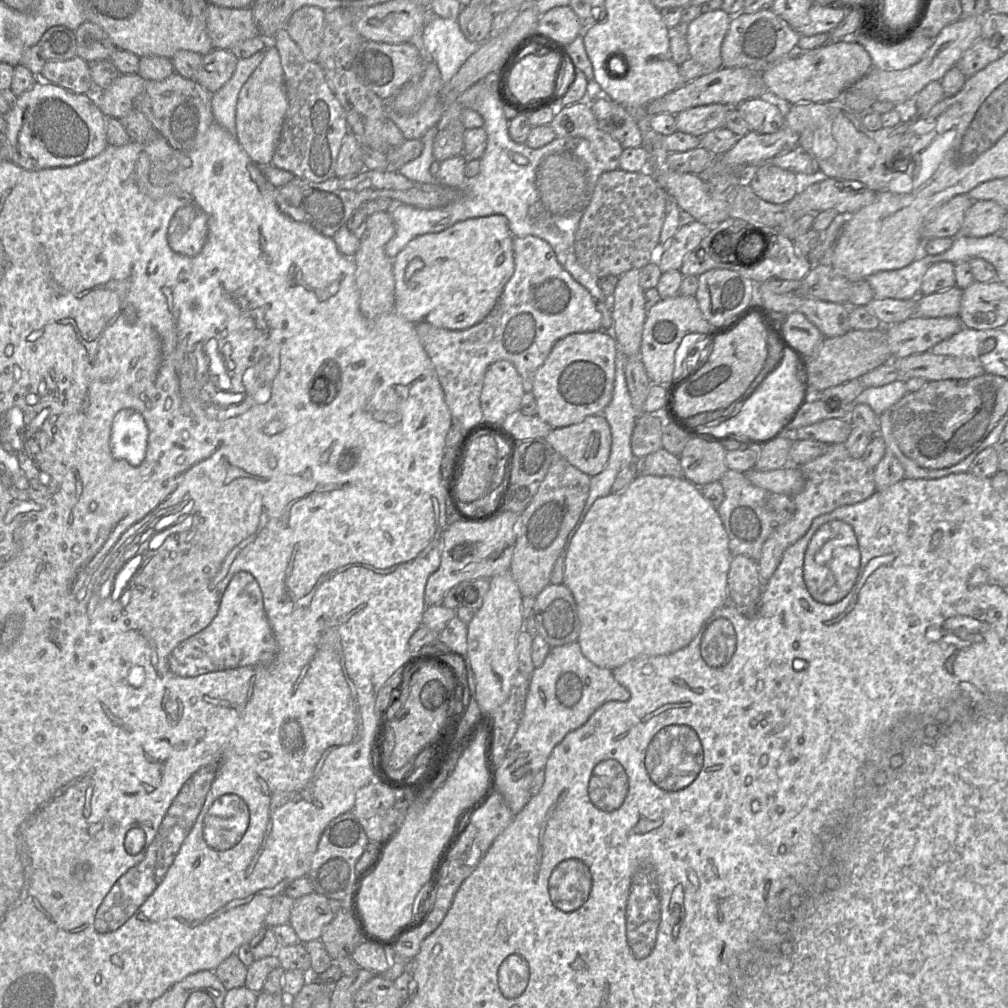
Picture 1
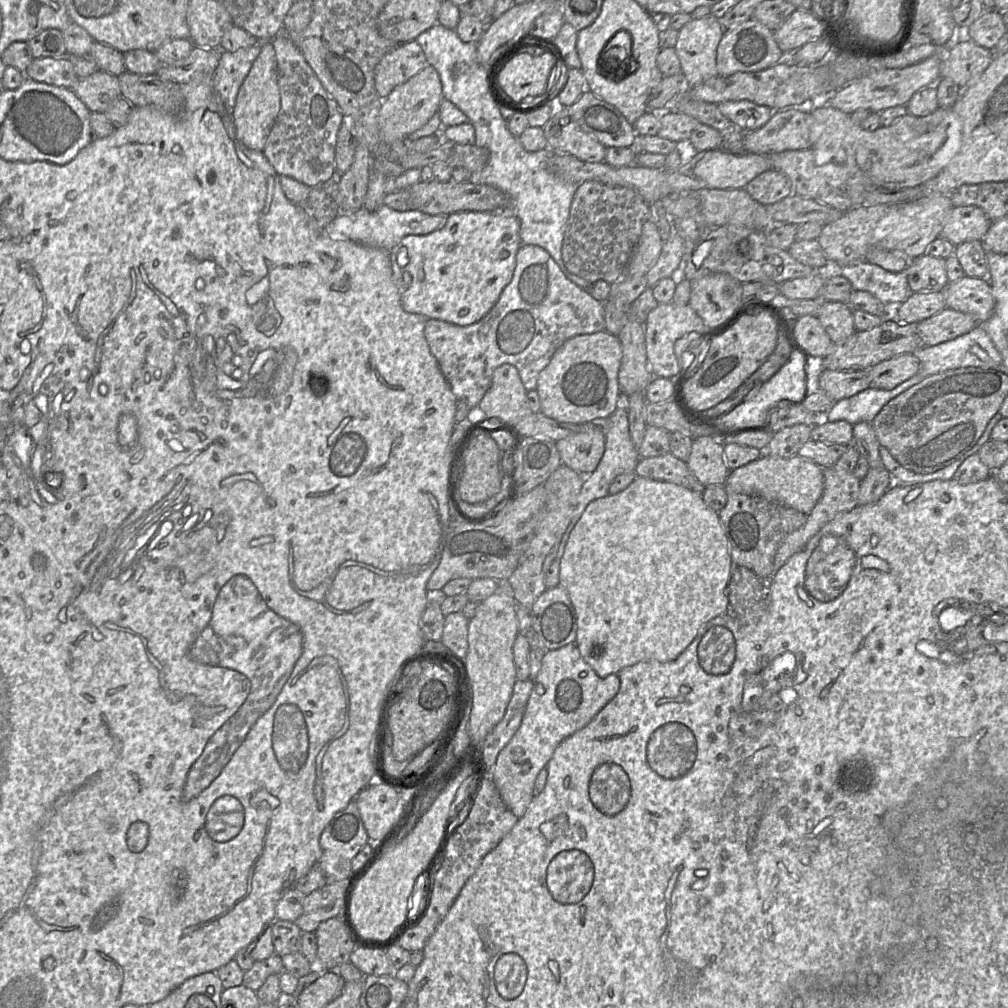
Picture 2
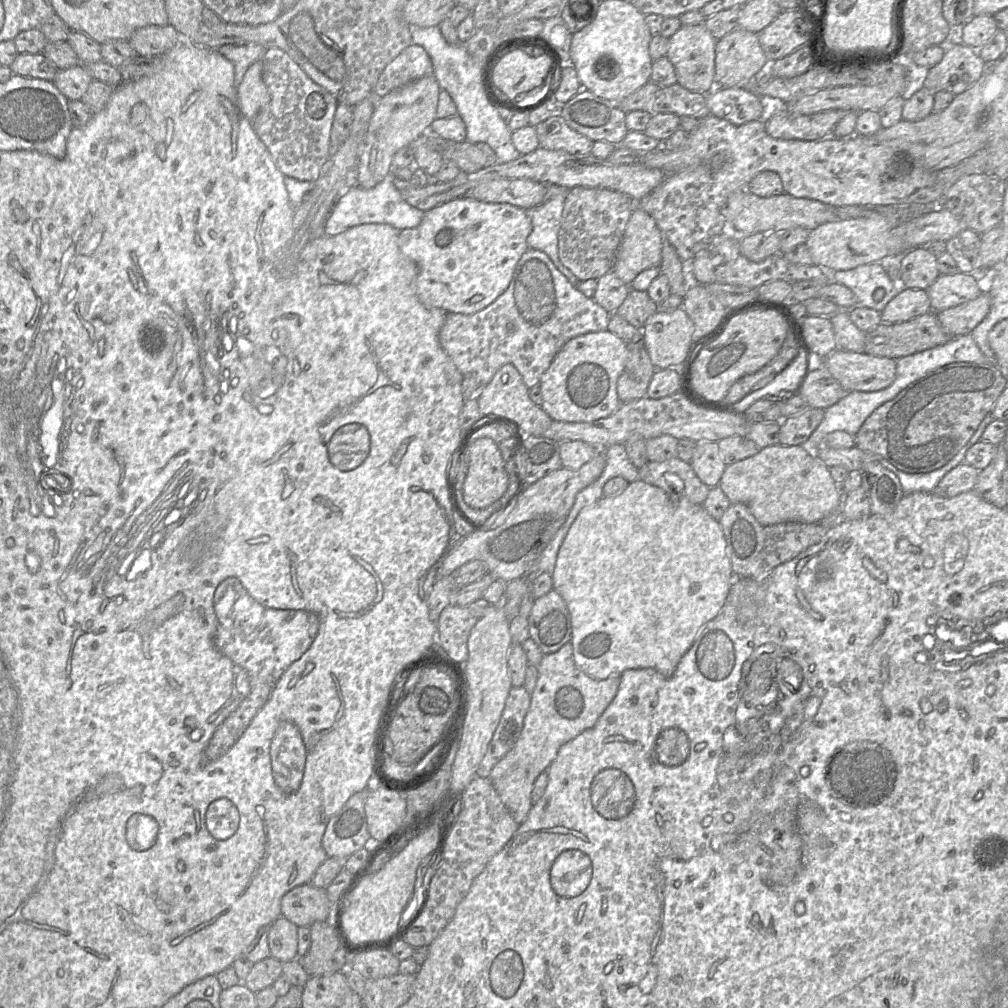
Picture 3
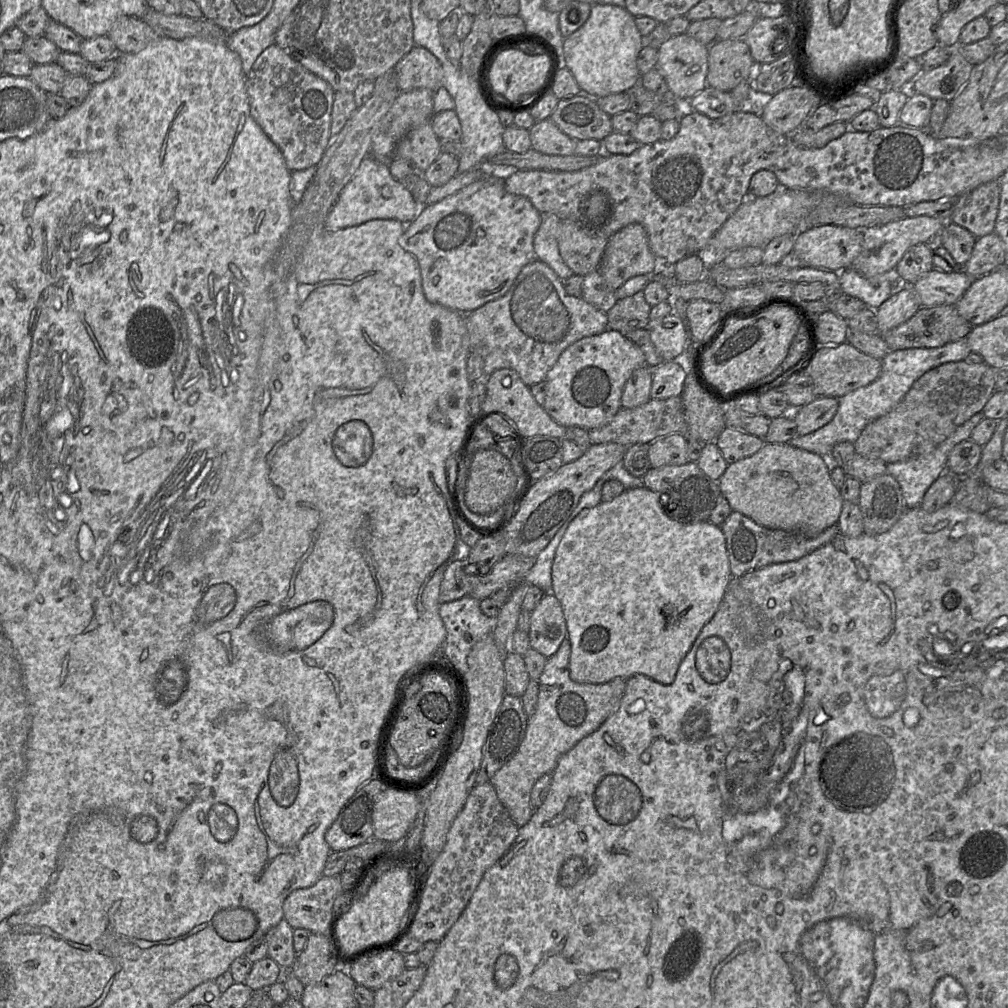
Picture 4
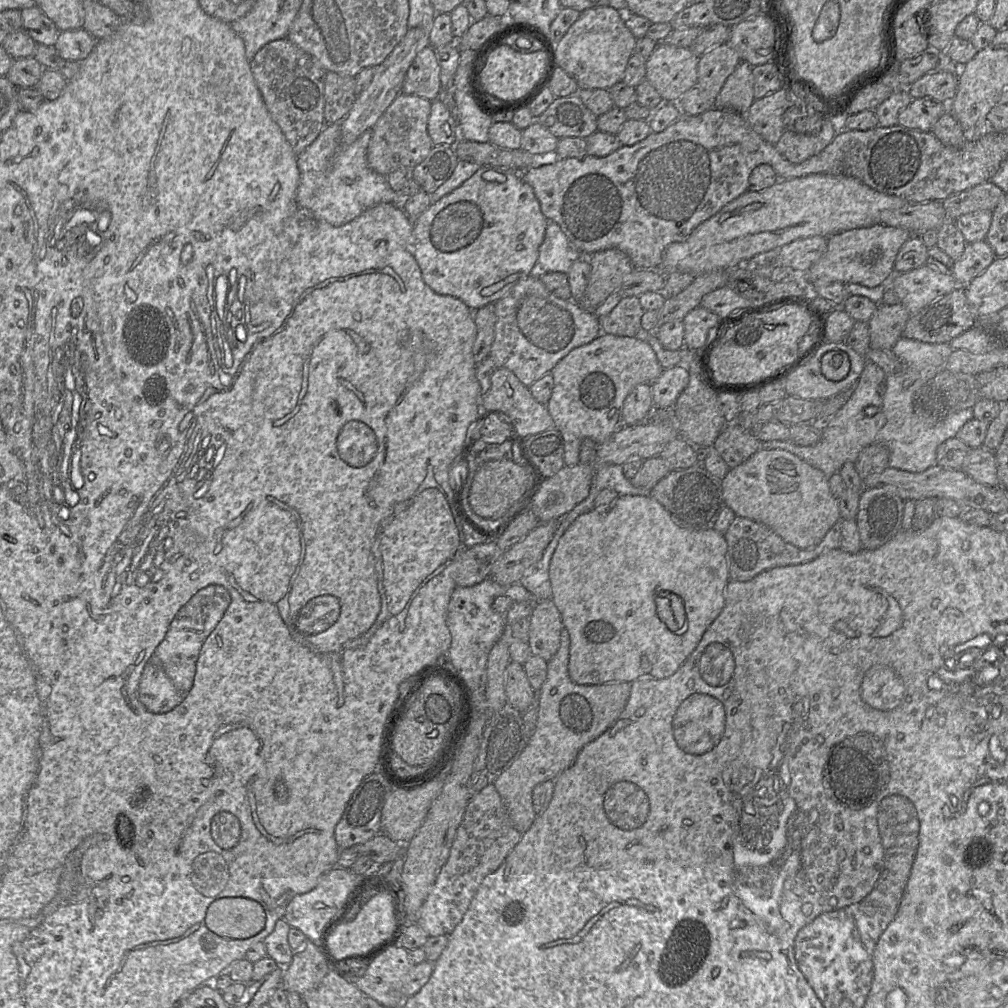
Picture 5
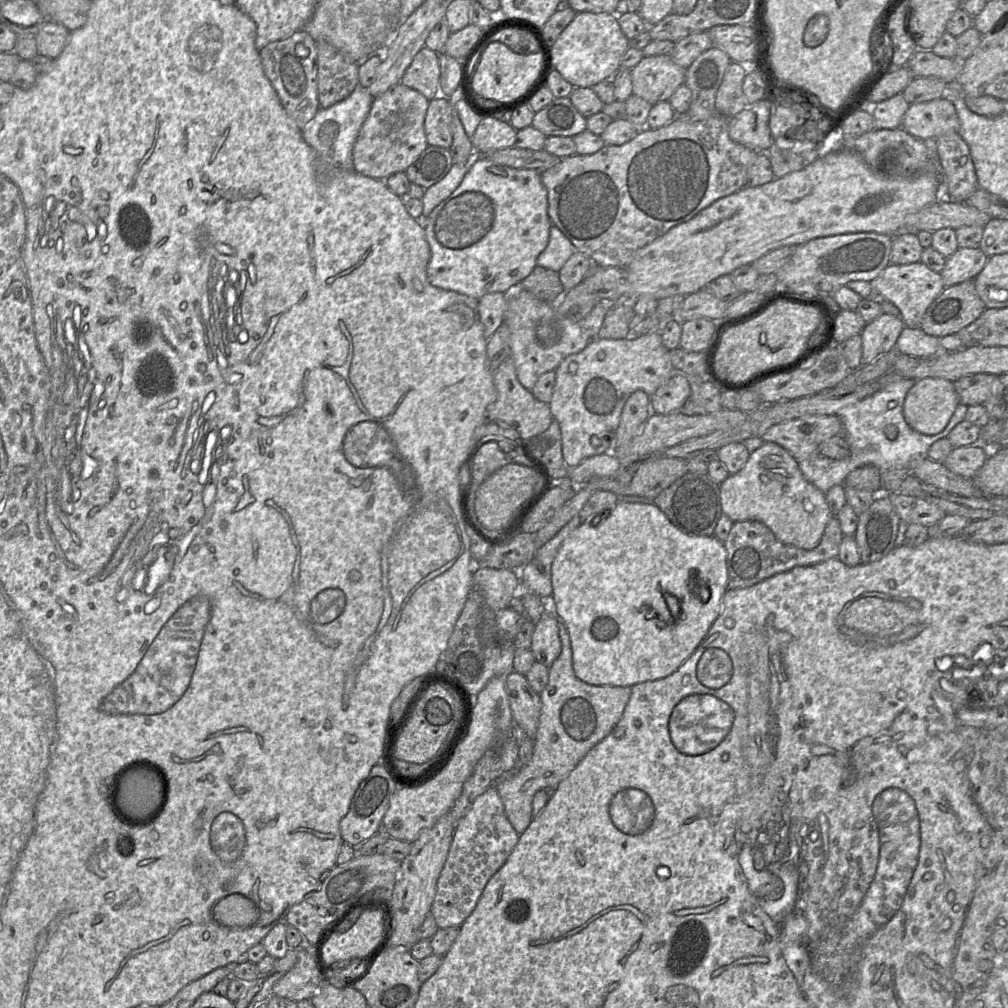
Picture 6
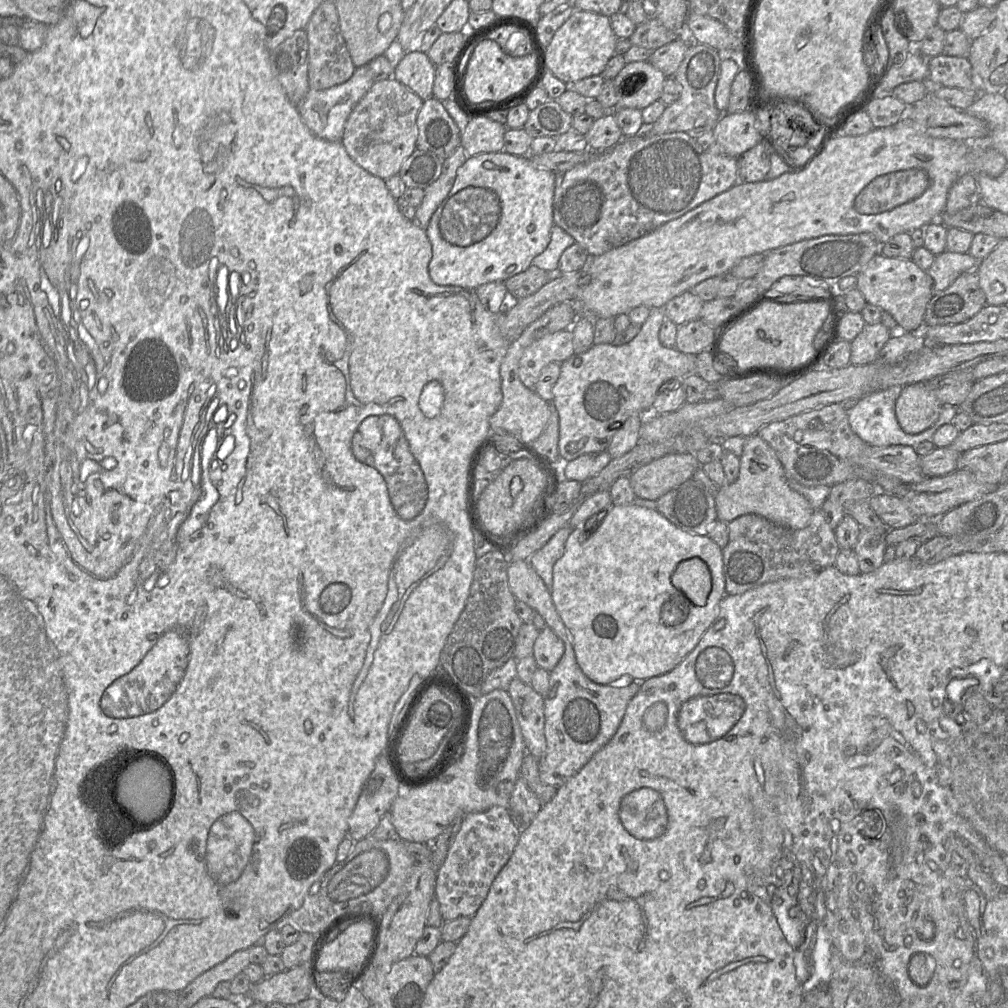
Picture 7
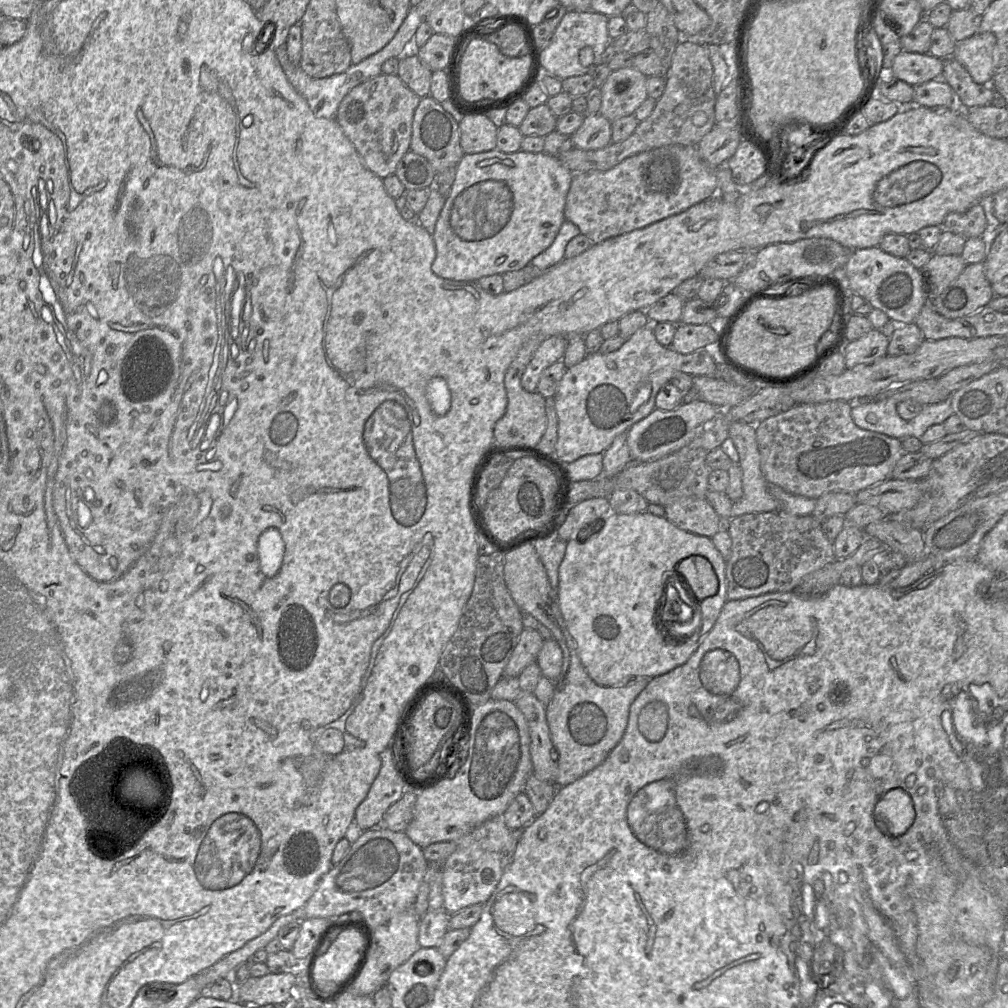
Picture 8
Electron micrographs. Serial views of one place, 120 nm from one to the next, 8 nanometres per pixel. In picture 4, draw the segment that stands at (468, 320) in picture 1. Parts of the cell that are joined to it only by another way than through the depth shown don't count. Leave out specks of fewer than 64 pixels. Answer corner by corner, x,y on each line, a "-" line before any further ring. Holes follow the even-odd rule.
488,176
435,204
420,206
399,245
418,261
426,299
466,314
505,295
522,268
536,259
533,240
541,215
526,197
508,193
504,180

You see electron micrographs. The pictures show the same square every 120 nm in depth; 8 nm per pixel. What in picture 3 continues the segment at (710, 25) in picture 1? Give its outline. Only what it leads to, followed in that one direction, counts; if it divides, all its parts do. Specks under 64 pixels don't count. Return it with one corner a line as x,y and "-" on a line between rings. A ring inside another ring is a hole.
703,24
681,26
669,38
669,49
666,57
674,66
678,84
692,92
703,94
708,94
716,87
715,47
717,41

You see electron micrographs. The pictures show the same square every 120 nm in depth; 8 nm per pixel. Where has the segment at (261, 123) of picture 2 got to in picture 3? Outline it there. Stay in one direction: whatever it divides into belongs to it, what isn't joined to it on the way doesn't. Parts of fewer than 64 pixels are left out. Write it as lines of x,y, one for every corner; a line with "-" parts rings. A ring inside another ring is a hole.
262,62
249,66
237,87
237,100
241,115
253,121
257,114
269,103
270,94
262,79

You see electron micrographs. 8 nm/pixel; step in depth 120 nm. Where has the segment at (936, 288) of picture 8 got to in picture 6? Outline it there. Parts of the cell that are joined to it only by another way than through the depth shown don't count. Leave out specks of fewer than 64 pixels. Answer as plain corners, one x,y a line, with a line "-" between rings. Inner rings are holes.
958,248
946,257
943,270
940,272
945,287
956,285
966,280
974,280
988,260
978,248

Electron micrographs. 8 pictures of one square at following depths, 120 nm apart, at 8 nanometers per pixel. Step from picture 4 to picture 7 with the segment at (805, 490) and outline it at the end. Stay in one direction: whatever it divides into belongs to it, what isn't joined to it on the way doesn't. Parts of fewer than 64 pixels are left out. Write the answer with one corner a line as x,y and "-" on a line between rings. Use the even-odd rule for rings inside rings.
758,434
746,438
740,456
739,476
735,482
719,488
715,504
718,520
727,524
742,515
756,514
791,529
805,528
816,510
803,495
790,487
776,452

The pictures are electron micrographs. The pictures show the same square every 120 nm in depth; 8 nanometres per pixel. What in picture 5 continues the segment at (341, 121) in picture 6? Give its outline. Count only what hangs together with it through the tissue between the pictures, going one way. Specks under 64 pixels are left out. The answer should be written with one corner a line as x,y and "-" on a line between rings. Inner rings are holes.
341,122
328,124
321,131
316,140
298,155
297,164
300,172
300,182
296,192
296,203
300,209
310,209
316,220
329,223
333,226
345,225
364,211
382,203
401,205
401,193
396,193
389,186
386,176
372,170
367,162
367,148
372,137
372,130
367,130
351,145
341,145

